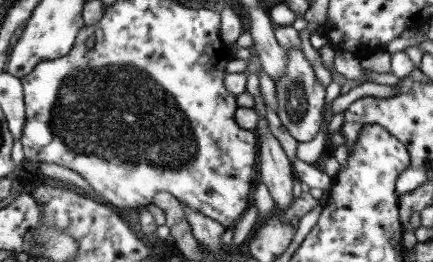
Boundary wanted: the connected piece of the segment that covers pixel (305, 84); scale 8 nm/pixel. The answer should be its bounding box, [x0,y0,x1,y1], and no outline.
[274,49,325,142]

